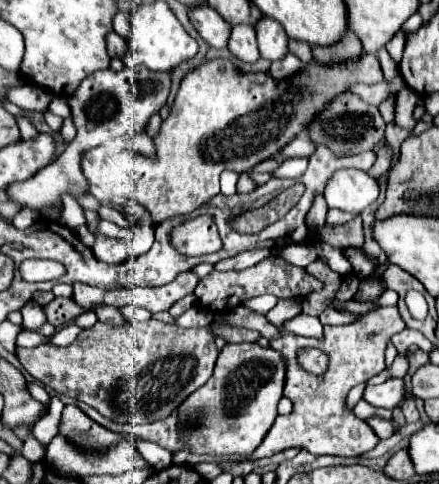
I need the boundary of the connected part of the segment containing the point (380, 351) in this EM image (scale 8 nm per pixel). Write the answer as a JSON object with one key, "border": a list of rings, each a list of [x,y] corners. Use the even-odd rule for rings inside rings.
{"border":[[[281,299],[265,317],[271,325],[279,329],[279,337],[271,339],[269,345],[277,351],[281,351],[289,363],[289,375],[285,383],[285,397],[293,401],[291,415],[279,415],[263,439],[263,443],[257,447],[257,451],[251,455],[251,459],[259,457],[271,457],[275,453],[281,453],[285,449],[297,447],[307,449],[313,455],[341,455],[341,457],[355,457],[371,451],[379,437],[365,437],[365,435],[353,435],[353,419],[357,425],[357,417],[353,411],[347,409],[345,397],[357,383],[369,381],[373,375],[381,373],[385,369],[385,345],[391,335],[397,333],[397,329],[403,329],[405,323],[397,311],[397,307],[381,307],[371,313],[365,313],[357,323],[343,325],[343,327],[325,327],[325,339],[309,339],[295,335],[283,327],[285,321],[293,319],[301,311],[301,299]],[[313,347],[319,351],[325,351],[329,355],[329,367],[319,379],[319,375],[313,375],[305,371],[299,361],[297,353],[299,349]]]}

